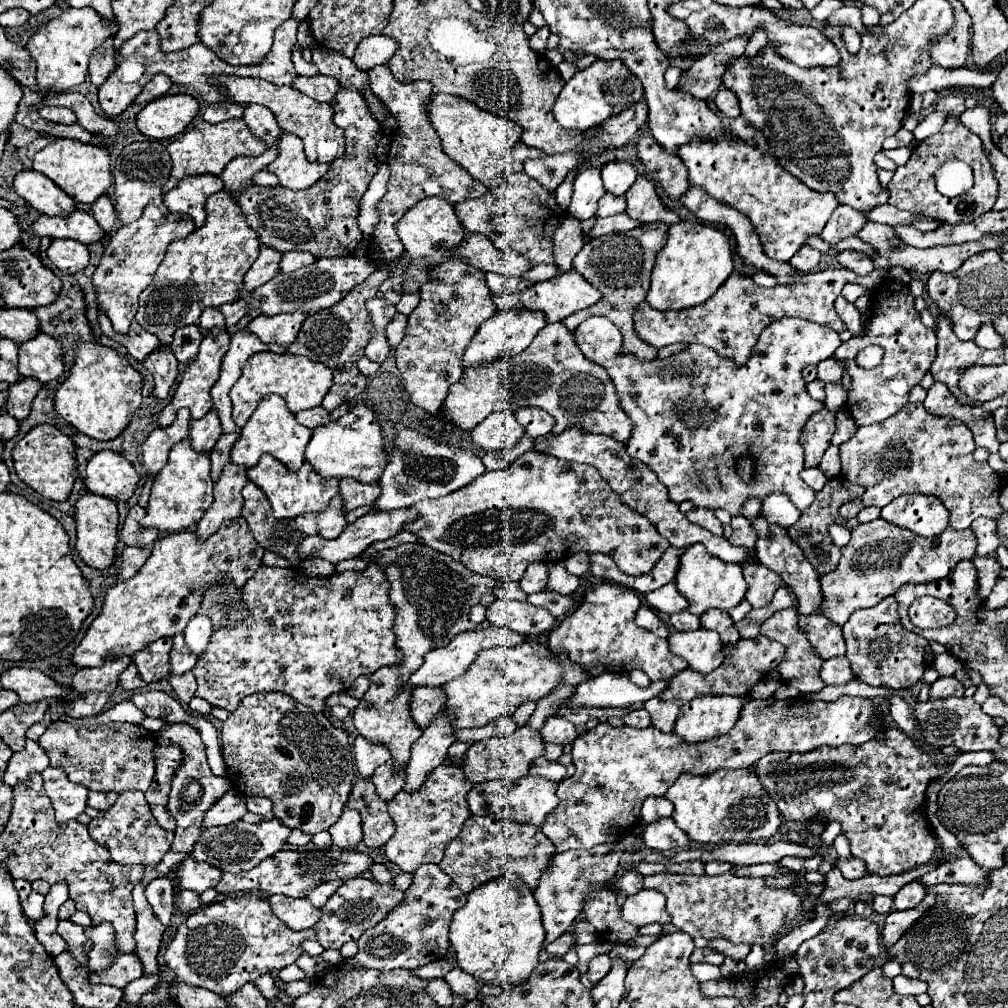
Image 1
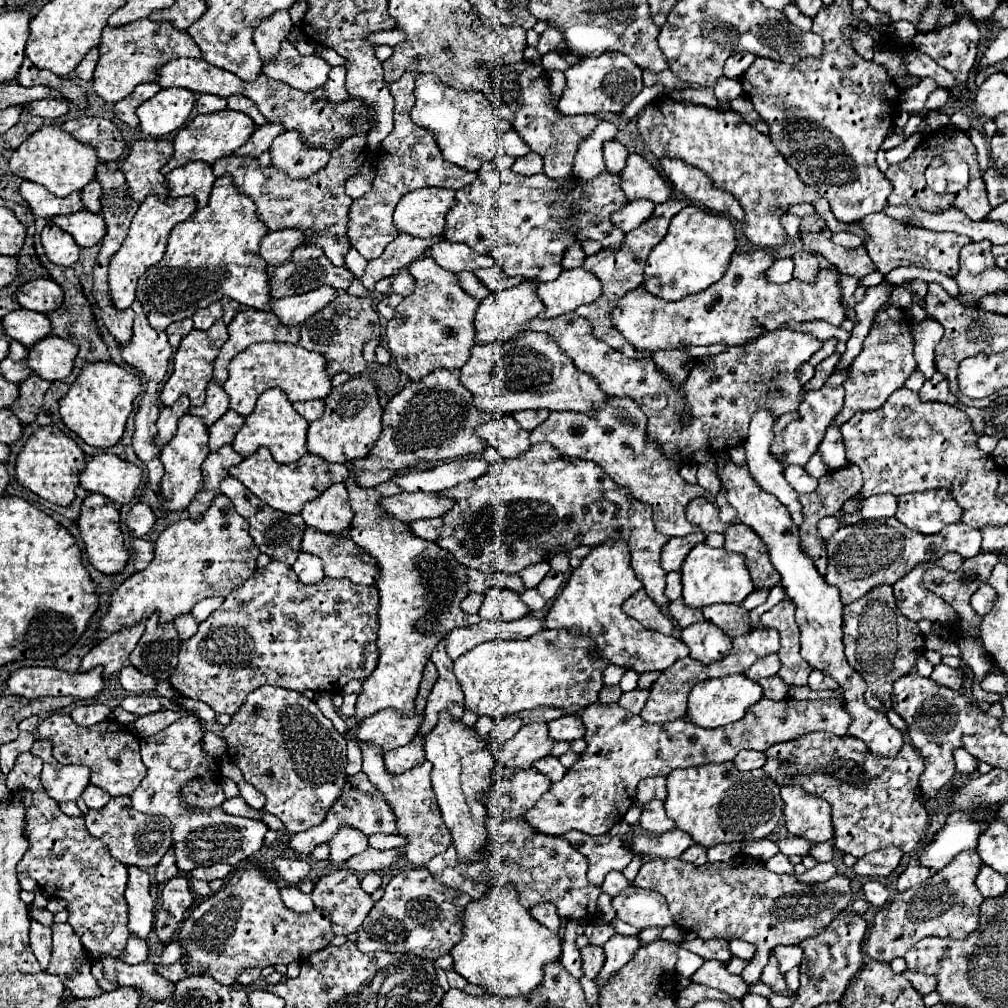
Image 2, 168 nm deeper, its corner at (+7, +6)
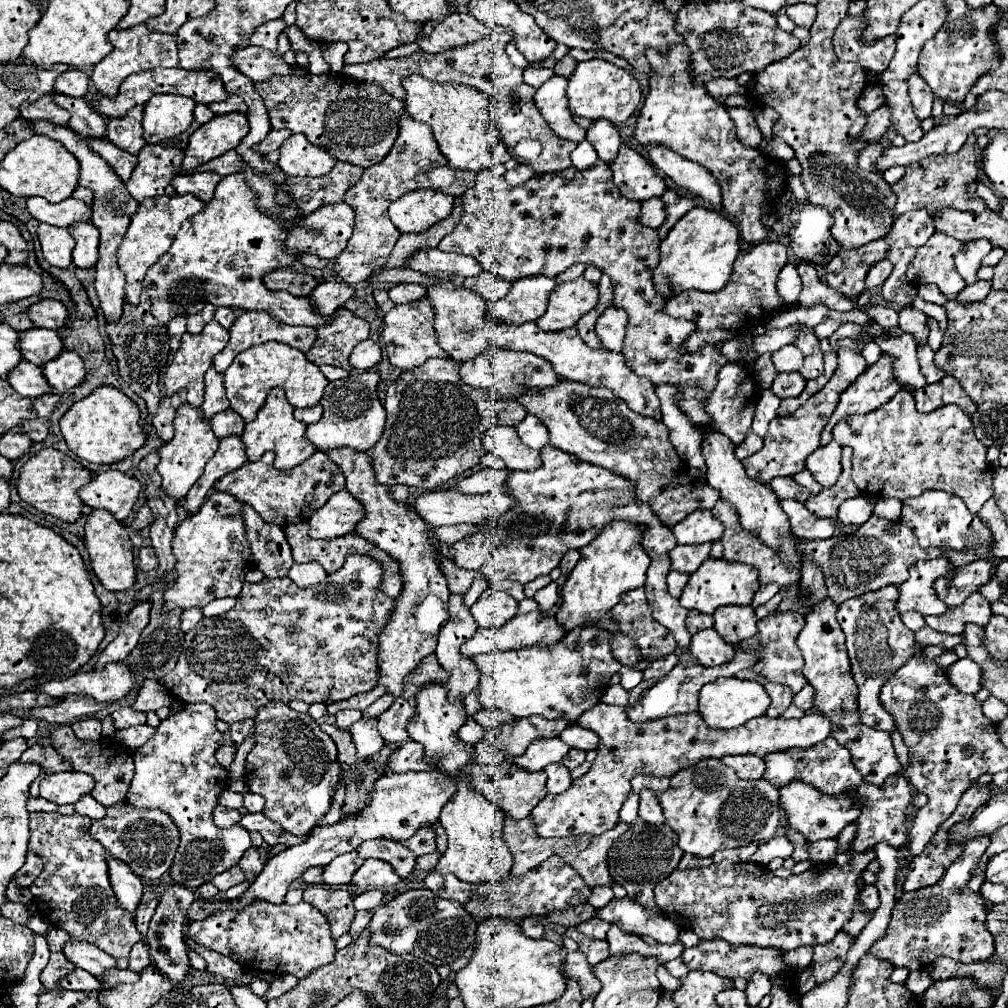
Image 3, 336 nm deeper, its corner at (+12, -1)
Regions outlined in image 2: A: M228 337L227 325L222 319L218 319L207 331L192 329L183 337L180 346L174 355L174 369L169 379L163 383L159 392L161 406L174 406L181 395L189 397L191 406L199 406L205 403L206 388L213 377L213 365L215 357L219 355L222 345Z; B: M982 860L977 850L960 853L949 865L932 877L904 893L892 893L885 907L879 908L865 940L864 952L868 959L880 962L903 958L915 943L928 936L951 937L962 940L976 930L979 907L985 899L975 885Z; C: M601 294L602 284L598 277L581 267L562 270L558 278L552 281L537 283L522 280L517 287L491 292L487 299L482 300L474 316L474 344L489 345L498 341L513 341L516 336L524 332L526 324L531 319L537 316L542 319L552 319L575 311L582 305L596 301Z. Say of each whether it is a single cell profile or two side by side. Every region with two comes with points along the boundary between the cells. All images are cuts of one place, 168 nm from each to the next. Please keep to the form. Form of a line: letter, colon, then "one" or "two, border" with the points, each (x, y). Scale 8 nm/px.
A: one
B: one
C: two, border (537, 283), (534, 287), (534, 292), (543, 305), (540, 315)

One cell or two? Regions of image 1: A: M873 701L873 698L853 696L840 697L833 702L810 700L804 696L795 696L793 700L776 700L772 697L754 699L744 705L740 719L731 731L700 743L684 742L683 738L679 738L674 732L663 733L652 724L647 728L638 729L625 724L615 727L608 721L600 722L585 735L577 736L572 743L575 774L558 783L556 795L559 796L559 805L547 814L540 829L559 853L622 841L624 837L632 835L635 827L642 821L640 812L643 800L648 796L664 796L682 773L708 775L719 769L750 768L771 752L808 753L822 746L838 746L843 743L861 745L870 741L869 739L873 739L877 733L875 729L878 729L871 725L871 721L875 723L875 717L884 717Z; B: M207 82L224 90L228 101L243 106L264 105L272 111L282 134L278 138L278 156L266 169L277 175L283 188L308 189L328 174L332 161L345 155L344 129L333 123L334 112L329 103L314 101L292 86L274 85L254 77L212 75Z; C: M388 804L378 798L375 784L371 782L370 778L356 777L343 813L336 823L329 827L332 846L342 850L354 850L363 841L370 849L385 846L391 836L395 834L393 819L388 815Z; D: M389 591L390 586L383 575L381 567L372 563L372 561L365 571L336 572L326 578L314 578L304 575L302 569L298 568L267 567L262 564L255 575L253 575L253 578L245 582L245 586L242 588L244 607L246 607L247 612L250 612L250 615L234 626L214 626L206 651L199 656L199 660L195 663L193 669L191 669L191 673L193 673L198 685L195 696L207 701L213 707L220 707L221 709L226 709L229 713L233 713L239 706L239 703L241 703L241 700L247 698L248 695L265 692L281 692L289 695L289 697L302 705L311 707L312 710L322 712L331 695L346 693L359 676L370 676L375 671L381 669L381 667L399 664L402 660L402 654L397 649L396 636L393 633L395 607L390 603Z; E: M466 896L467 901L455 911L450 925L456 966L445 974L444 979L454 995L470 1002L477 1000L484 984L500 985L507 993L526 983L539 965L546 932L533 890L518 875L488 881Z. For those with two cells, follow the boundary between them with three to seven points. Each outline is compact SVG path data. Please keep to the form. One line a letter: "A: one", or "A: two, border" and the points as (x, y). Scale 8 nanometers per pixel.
A: one
B: two, border (282, 132), (291, 132), (302, 141), (303, 152), (309, 160), (329, 164)
C: two, border (345, 806), (354, 809), (360, 815), (364, 840)
D: one
E: two, border (456, 966), (470, 974), (484, 983)

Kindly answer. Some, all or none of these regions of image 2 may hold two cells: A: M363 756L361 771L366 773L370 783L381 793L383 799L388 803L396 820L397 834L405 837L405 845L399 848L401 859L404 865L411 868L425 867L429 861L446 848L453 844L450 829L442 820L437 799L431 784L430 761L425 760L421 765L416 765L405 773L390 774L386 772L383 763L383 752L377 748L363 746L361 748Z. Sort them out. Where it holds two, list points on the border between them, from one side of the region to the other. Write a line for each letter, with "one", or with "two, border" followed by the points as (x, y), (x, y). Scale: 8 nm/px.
A: one

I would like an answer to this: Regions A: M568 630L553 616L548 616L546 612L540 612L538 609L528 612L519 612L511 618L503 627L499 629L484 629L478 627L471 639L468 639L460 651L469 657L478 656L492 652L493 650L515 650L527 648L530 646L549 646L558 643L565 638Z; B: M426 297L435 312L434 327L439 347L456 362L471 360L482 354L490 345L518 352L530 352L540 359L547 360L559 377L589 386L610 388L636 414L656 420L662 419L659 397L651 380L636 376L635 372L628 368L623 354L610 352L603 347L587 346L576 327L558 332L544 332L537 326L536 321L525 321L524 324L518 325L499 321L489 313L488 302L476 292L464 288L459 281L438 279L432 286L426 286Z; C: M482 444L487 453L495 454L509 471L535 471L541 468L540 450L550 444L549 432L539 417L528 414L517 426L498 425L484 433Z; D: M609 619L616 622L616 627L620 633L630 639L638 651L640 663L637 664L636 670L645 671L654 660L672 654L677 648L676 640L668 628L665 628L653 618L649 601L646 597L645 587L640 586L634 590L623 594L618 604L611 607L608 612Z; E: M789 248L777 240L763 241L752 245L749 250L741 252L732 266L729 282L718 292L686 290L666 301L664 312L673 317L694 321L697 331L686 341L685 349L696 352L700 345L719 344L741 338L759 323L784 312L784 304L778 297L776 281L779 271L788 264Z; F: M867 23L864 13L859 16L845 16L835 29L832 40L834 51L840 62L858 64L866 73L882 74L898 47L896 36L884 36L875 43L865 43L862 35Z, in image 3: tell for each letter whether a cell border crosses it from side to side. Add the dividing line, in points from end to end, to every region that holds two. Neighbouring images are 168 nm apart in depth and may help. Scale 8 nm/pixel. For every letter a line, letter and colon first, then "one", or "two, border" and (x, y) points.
A: one
B: one
C: two, border (514, 426), (517, 435), (531, 448), (539, 451)
D: one
E: one
F: one

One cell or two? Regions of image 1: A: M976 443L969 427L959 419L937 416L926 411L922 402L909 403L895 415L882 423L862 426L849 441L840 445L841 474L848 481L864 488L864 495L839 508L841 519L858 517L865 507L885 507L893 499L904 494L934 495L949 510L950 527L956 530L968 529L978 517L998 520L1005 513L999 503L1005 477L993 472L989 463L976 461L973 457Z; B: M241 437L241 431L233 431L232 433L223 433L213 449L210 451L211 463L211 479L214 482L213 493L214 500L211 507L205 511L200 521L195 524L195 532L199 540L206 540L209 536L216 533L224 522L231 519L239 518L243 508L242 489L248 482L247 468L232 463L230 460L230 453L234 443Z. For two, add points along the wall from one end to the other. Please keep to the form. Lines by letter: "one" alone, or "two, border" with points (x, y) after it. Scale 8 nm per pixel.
A: one
B: two, border (230, 460), (220, 471), (213, 481)

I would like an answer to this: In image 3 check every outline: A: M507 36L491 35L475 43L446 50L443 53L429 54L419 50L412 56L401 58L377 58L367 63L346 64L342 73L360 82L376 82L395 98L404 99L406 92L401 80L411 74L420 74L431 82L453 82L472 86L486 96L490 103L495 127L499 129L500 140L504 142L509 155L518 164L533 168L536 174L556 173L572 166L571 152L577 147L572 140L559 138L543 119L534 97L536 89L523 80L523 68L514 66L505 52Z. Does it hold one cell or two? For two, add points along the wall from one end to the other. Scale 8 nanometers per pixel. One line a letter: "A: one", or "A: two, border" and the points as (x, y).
A: one

